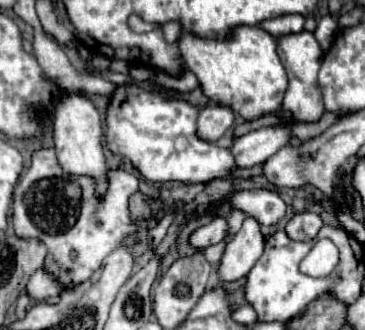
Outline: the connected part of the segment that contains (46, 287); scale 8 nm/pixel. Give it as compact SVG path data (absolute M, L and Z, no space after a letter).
M41 268L29 278L27 292L33 300L47 300L51 296L59 296L63 292L63 284L59 284L59 280L51 272Z

